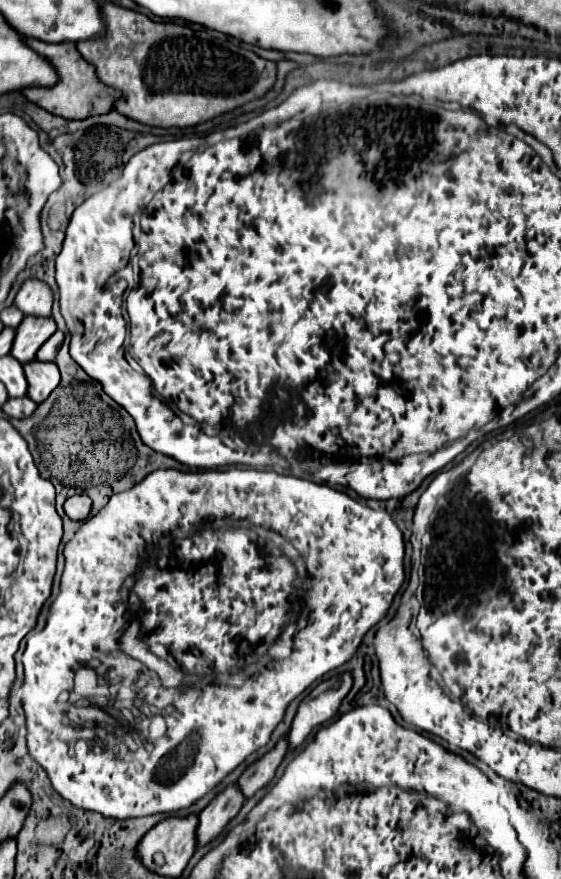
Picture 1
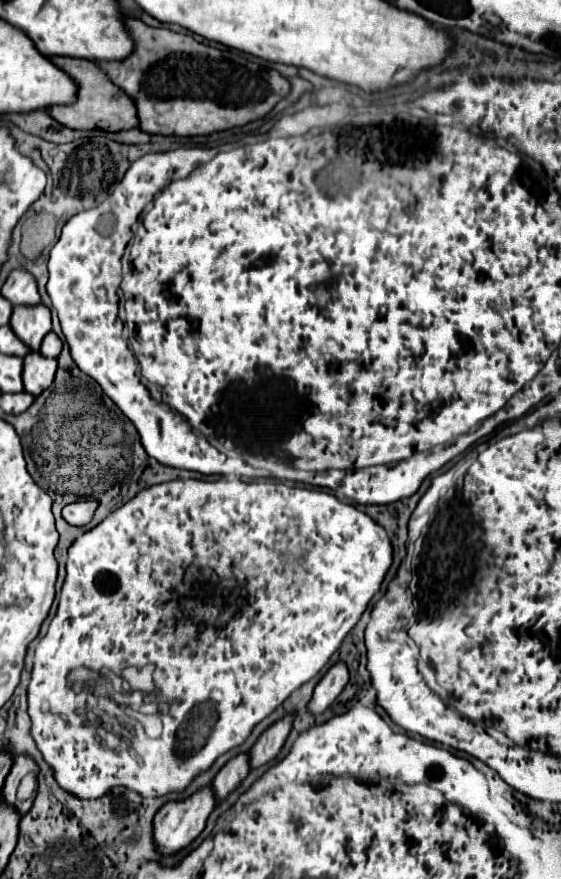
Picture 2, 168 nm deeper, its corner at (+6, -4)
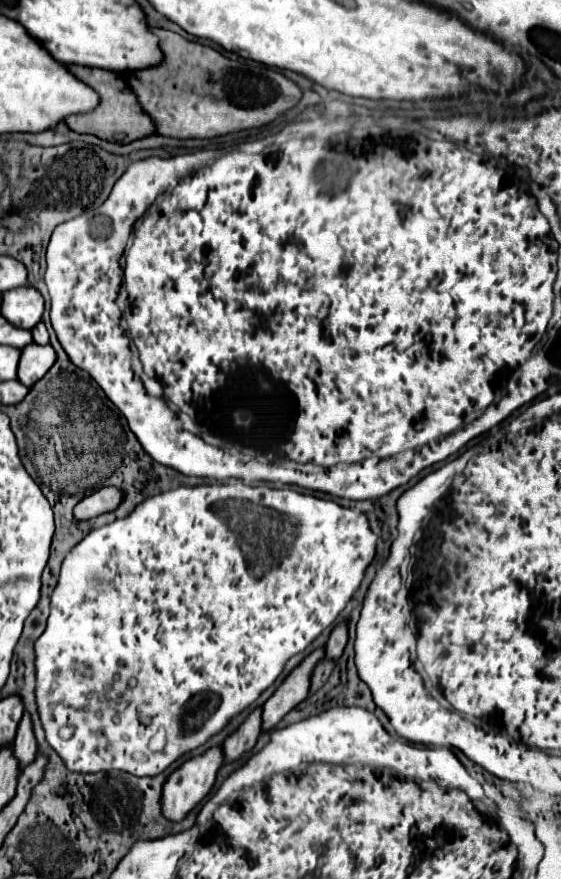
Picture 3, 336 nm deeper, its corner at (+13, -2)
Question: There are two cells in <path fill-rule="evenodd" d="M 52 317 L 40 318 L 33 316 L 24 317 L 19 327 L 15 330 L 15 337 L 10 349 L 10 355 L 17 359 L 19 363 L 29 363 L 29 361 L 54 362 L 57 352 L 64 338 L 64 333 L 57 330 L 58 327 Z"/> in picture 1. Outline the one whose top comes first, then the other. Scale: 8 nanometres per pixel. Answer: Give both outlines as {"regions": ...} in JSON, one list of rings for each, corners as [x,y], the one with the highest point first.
{"regions":[[[[24,317],[15,330],[15,337],[10,349],[10,355],[19,363],[34,361],[37,350],[55,333],[58,327],[52,317]]],[[[55,330],[55,333],[41,345],[41,347],[37,350],[36,357],[34,360],[42,361],[42,362],[54,362],[55,356],[57,352],[59,352],[60,345],[62,345],[62,341],[64,338],[64,333],[60,330]]]]}

